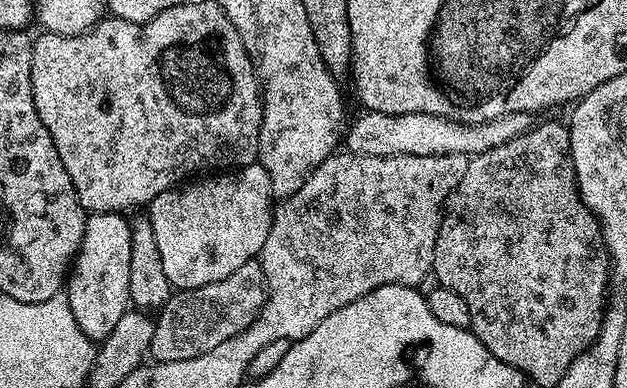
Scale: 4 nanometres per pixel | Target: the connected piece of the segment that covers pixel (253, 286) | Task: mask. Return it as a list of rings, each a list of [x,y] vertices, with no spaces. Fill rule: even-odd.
[[[258,261],[241,265],[237,273],[229,273],[224,279],[203,281],[191,285],[188,291],[176,290],[155,319],[150,358],[164,363],[201,357],[201,353],[209,353],[209,349],[217,349],[223,341],[249,329],[266,300],[267,278]]]

